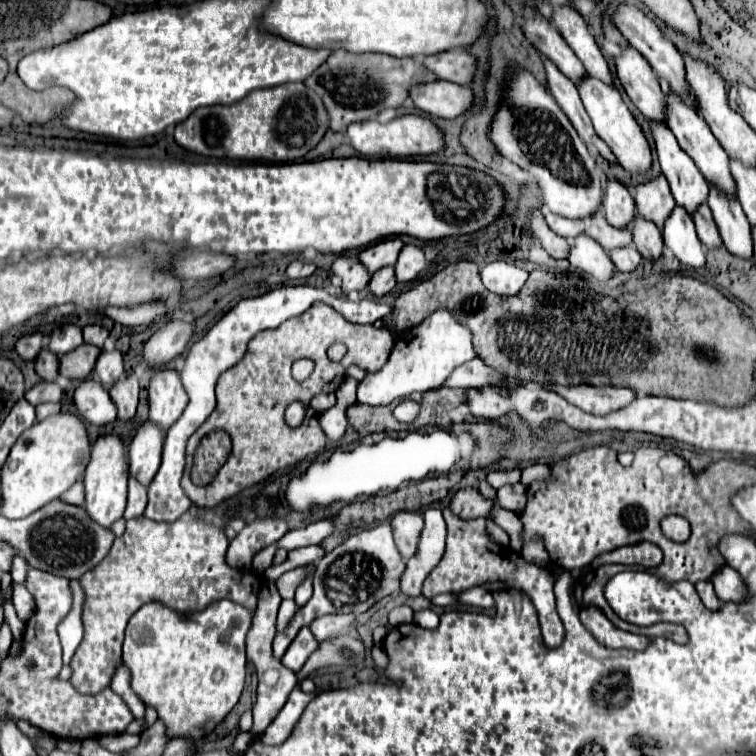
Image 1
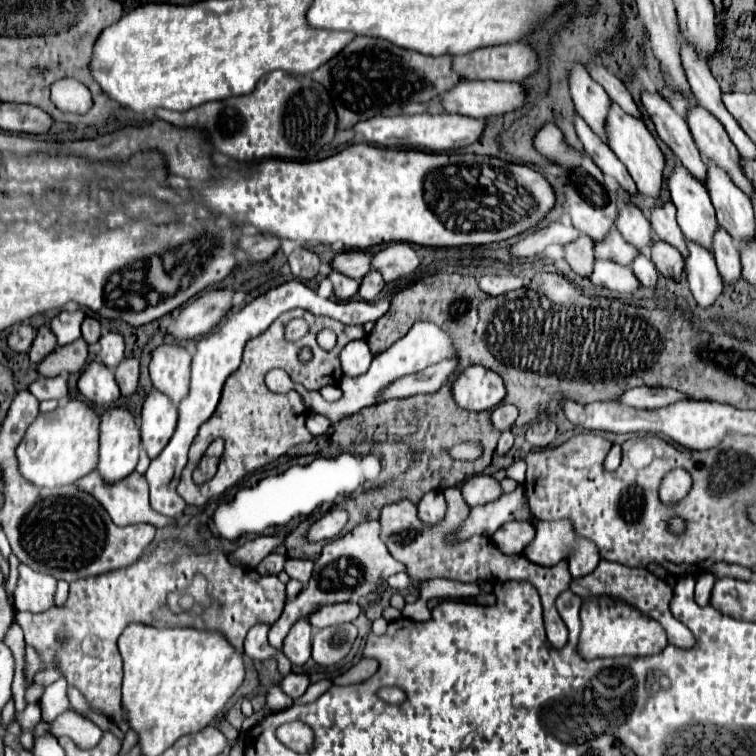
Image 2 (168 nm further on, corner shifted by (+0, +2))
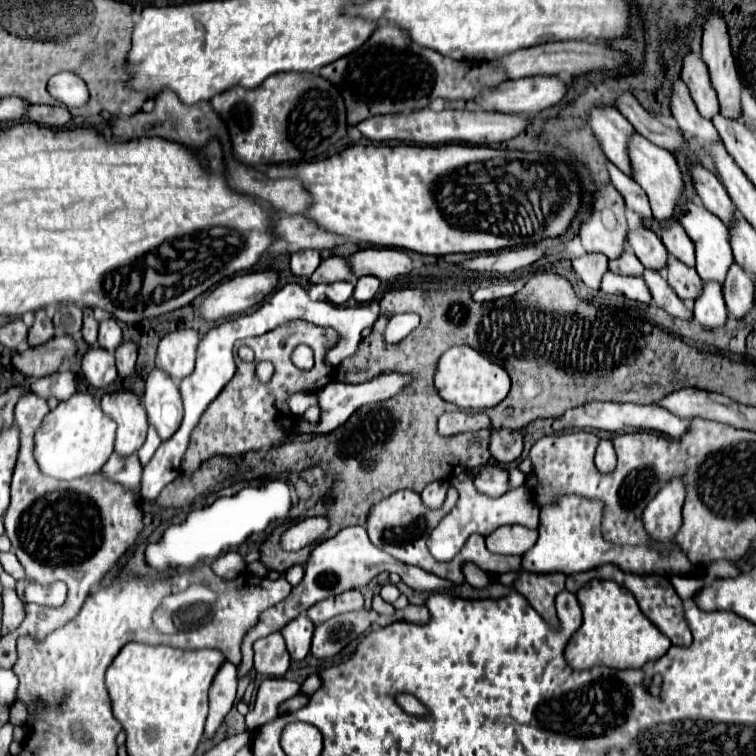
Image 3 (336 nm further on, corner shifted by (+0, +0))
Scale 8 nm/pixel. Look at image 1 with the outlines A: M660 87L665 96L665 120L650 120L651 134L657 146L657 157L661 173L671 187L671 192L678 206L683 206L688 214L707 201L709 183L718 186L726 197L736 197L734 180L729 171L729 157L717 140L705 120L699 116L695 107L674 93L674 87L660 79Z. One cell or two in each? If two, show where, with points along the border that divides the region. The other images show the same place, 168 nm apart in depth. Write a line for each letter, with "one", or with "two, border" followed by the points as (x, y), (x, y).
A: two, border (662, 122), (668, 127), (678, 145), (688, 155), (708, 183)

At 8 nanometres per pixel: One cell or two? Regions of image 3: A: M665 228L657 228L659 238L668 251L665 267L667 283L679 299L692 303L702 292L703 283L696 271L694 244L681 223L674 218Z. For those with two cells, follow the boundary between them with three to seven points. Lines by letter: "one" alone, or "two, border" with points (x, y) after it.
A: two, border (668, 255), (670, 254), (687, 265), (695, 267)

